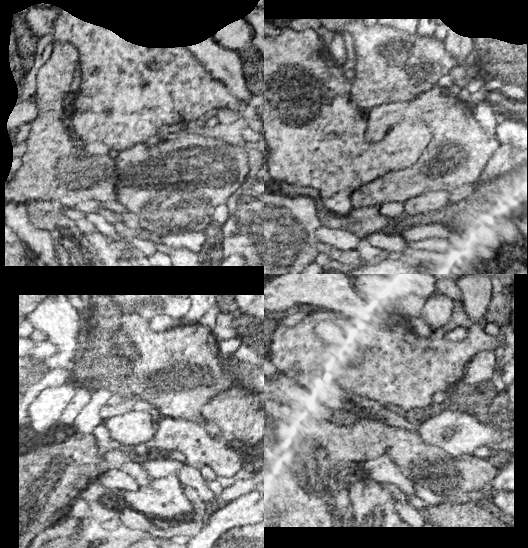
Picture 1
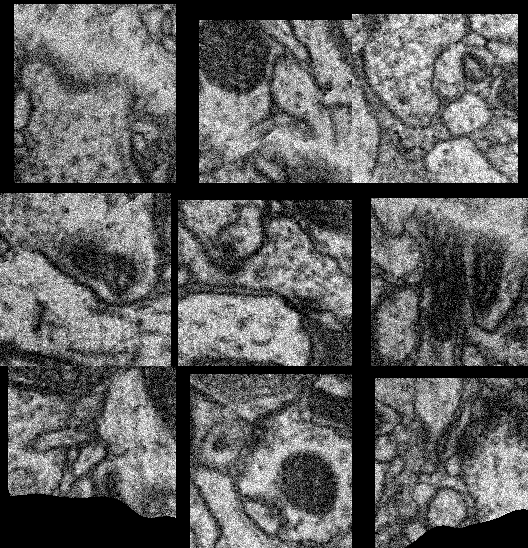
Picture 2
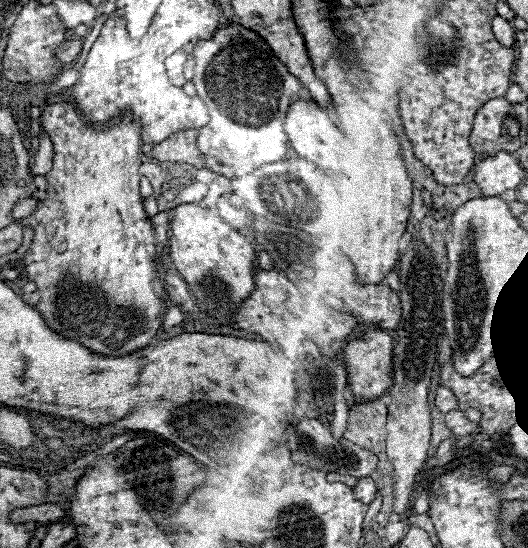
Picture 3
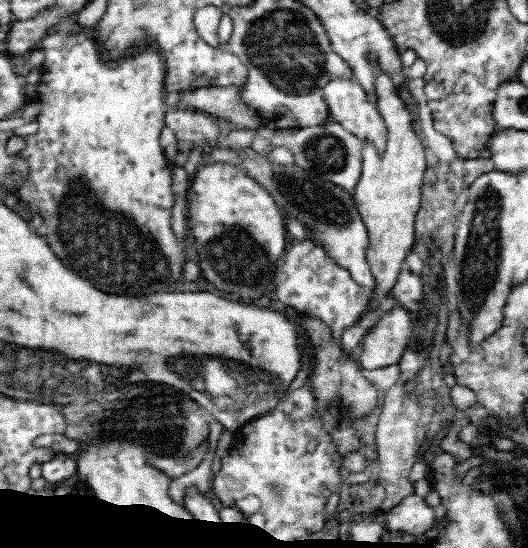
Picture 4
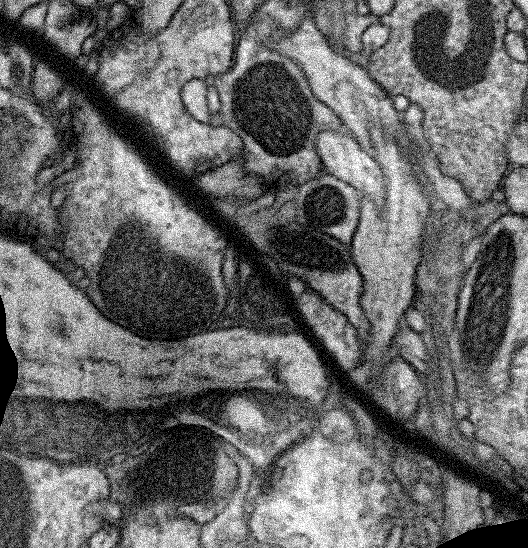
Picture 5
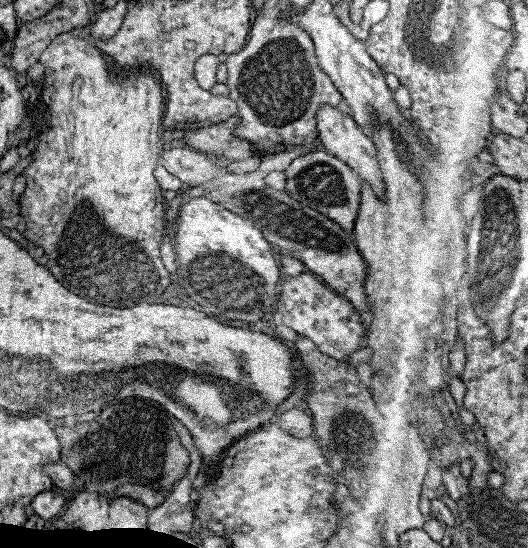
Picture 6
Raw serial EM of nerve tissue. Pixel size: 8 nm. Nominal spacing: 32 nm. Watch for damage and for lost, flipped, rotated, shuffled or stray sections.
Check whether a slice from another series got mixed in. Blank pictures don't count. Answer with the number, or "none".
1

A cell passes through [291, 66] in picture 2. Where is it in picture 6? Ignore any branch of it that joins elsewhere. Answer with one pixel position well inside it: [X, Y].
[341, 134]

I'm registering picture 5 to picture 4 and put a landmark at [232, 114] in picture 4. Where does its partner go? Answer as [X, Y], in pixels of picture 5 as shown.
[236, 191]

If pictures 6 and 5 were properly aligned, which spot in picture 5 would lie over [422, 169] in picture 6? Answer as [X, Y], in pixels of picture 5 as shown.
[429, 187]

